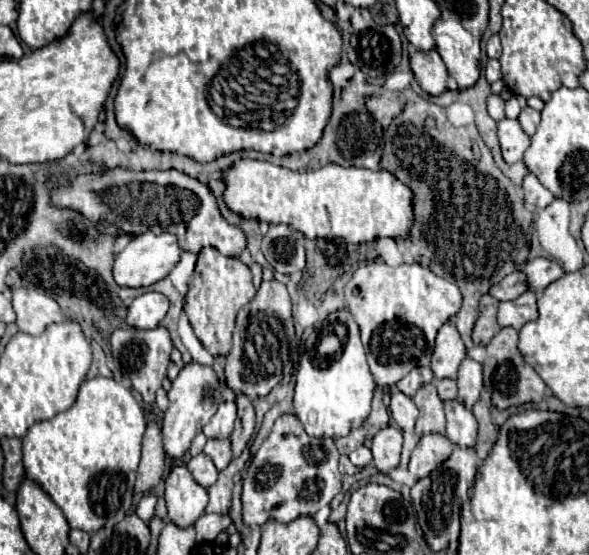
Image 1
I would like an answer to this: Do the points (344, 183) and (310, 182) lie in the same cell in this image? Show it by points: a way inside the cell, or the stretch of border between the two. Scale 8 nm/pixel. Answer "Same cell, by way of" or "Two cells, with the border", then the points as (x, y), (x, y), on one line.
Same cell, by way of (327, 181)

